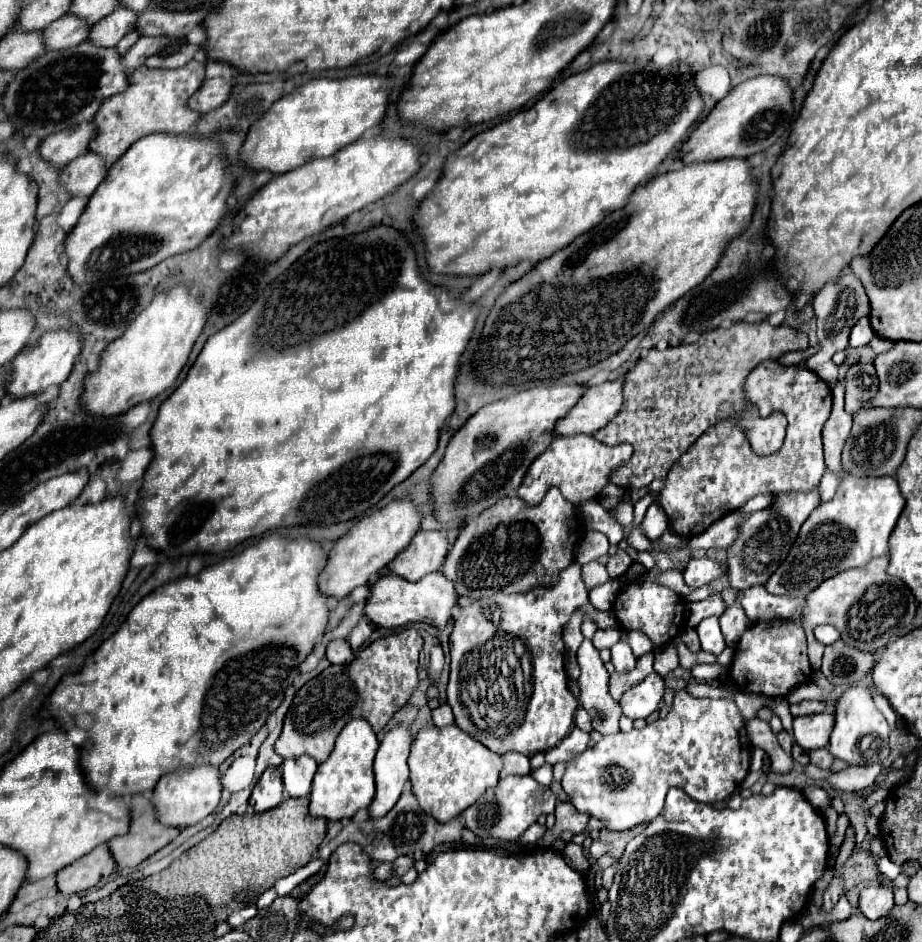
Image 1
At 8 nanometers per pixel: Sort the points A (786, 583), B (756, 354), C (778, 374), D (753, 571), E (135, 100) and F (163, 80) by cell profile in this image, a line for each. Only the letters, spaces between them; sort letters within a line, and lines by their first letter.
A
B
C
D
E F

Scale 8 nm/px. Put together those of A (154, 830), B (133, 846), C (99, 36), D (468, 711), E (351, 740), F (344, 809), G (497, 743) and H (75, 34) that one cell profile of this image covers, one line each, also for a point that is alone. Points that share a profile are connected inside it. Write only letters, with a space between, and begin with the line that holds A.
A B
C
D G
E F
H

